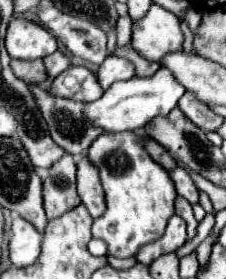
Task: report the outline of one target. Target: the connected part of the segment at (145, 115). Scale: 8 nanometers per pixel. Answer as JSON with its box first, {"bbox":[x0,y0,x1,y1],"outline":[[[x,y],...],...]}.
{"bbox":[85,68,185,132],"outline":[[[159,68],[149,78],[133,76],[125,82],[115,82],[111,88],[103,92],[103,96],[91,104],[85,104],[85,116],[103,128],[105,132],[125,132],[125,130],[139,130],[149,124],[155,116],[167,116],[185,94],[185,88],[167,72],[167,68]]]}

